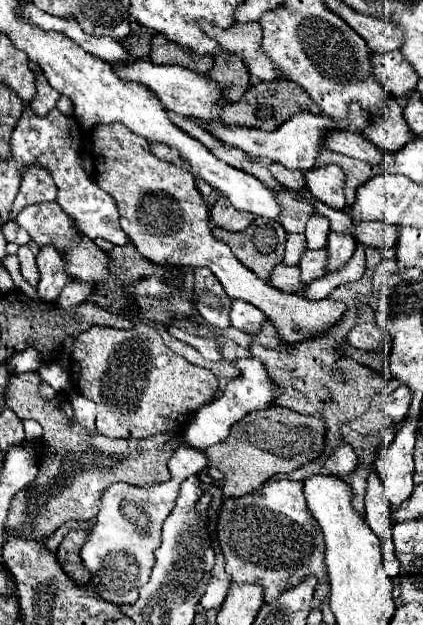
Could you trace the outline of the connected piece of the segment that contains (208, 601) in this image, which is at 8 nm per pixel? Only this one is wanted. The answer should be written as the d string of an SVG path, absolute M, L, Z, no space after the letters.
M218 547L216 563L214 563L214 569L212 569L212 579L208 583L206 593L200 597L200 605L204 609L220 609L220 605L224 603L228 587L230 587L230 581L228 581L228 575L224 573L224 557L222 557L220 547Z

